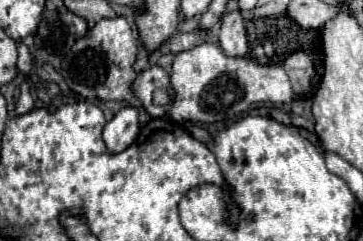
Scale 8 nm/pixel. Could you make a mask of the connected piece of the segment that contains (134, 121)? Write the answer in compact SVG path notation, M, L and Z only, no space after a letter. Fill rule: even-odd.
M124 106L106 124L104 142L110 152L122 152L134 142L134 138L140 132L138 116L140 116L140 110L136 106Z

